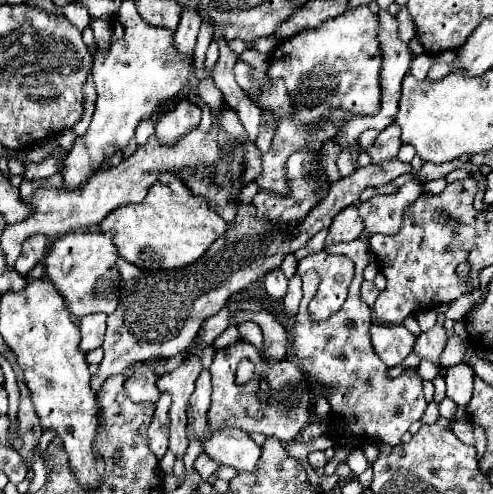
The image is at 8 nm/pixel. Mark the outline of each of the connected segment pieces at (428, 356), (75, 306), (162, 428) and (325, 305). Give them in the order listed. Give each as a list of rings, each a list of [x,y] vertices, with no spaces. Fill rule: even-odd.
[[[434,326],[434,328],[430,330],[430,332],[424,332],[424,334],[420,334],[420,336],[416,338],[416,346],[414,346],[414,354],[416,354],[418,358],[422,358],[422,360],[430,360],[432,364],[436,364],[436,366],[440,368],[438,360],[440,360],[442,348],[446,346],[446,340],[448,340],[448,336],[446,336],[446,330],[444,330],[442,326]]]
[[[70,232],[50,244],[44,258],[46,278],[62,294],[68,310],[76,316],[88,316],[96,312],[112,314],[118,306],[120,296],[120,276],[116,268],[118,250],[112,242],[112,234],[104,232]]]
[[[162,394],[158,404],[156,404],[154,420],[152,420],[150,428],[148,428],[148,446],[150,446],[150,450],[154,452],[154,456],[158,460],[162,460],[166,450],[168,450],[168,432],[170,432],[168,408],[170,408],[170,396]]]
[[[312,252],[298,262],[300,276],[308,270],[316,270],[322,280],[310,302],[310,316],[320,322],[342,308],[354,276],[354,266],[348,258],[344,260],[342,256],[332,256],[328,252]]]

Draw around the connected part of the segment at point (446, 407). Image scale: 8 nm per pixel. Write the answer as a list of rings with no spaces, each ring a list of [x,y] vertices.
[[[445,397],[440,403],[439,403],[439,411],[441,417],[453,421],[455,419],[455,413],[459,406],[450,400],[448,397]]]

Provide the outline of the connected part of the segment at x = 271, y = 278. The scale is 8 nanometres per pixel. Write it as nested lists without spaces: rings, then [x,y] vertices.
[[[280,268],[270,270],[264,276],[264,288],[272,300],[282,300],[286,296],[286,286],[288,286],[288,280],[286,280],[286,276],[282,276]]]

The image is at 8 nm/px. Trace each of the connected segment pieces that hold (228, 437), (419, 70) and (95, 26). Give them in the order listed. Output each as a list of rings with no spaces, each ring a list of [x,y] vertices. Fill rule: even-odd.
[[[224,428],[202,442],[204,452],[218,464],[232,466],[242,472],[256,472],[260,446],[238,428]]]
[[[420,54],[420,56],[416,56],[416,58],[412,60],[410,74],[412,74],[416,80],[424,80],[426,74],[428,74],[428,70],[430,70],[430,66],[432,66],[432,62],[434,62],[434,58],[432,58],[430,54]]]
[[[92,18],[92,30],[96,44],[102,44],[102,48],[106,48],[106,40],[110,40],[110,22],[102,18]]]

